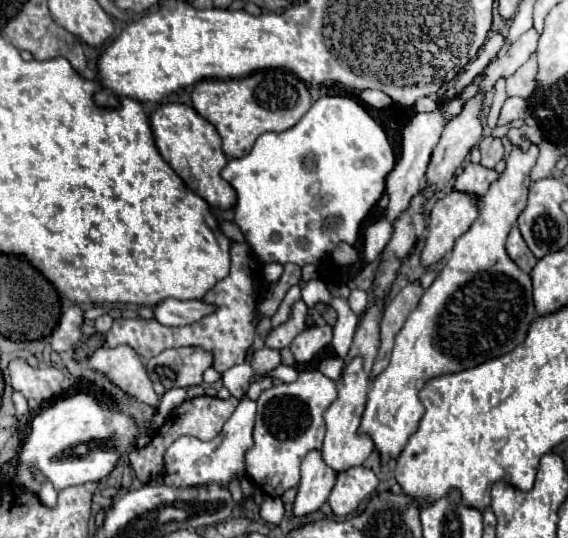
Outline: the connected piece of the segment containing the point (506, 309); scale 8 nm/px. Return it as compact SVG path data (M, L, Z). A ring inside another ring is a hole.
M530 146L528 152L522 152L520 148L512 148L506 160L506 170L498 178L498 182L490 186L488 194L484 196L476 222L470 226L470 230L464 236L456 240L452 254L446 260L446 266L442 268L440 276L422 294L418 306L408 314L404 328L398 332L388 368L372 382L358 434L372 438L374 448L380 454L380 464L386 464L388 460L398 458L398 454L408 444L410 436L418 430L418 422L424 414L424 406L418 400L418 392L430 378L456 374L456 372L474 368L482 362L508 354L510 350L514 350L518 344L524 342L530 322L534 322L536 318L534 302L532 302L532 280L530 280L530 274L522 272L510 260L510 256L504 250L504 242L506 242L510 228L518 220L520 212L526 208L530 170L536 164L536 158L538 158L536 146Z

